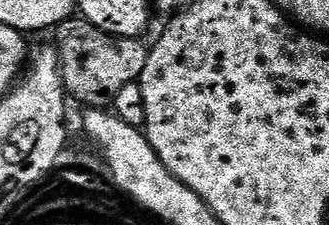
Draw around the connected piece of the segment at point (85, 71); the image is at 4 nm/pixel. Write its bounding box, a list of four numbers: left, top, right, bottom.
[54,18,148,109]

